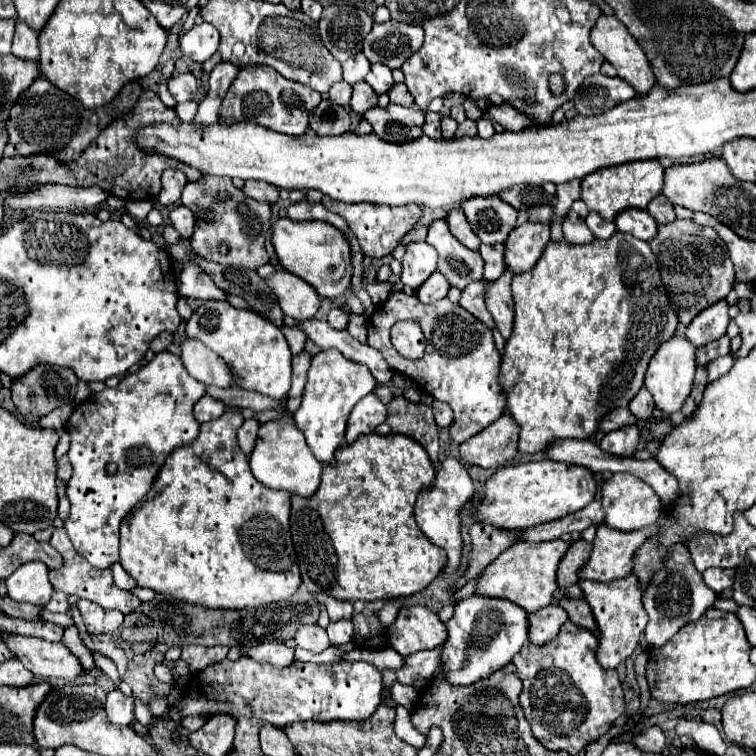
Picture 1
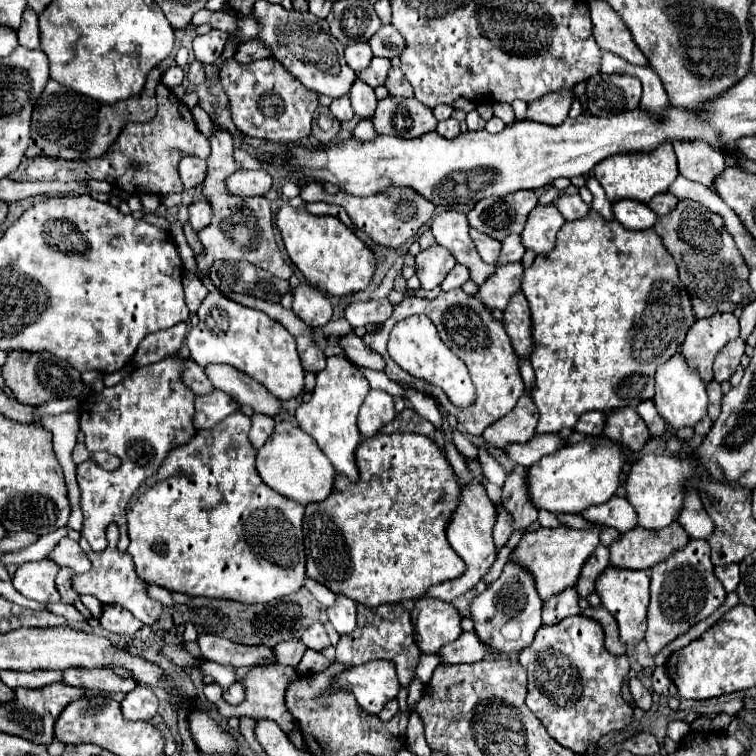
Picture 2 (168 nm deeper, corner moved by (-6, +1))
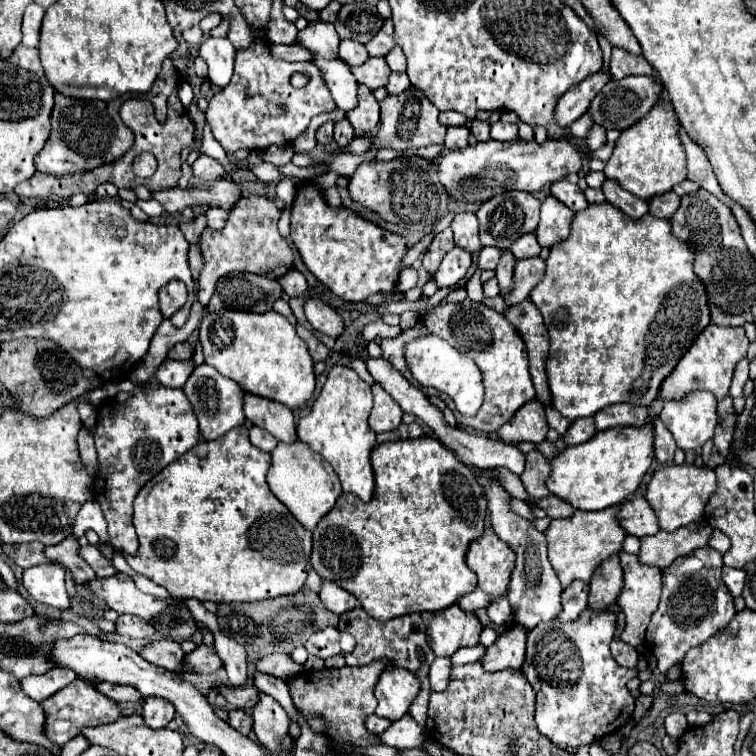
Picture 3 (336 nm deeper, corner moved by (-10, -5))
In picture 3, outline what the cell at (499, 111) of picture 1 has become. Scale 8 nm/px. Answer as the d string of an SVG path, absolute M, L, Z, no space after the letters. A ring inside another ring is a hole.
M605 69L597 71L595 75L591 75L591 79L583 79L579 85L571 87L557 103L557 113L555 113L555 119L559 123L563 123L563 127L569 127L577 117L581 117L591 101L595 99L595 95L613 79L613 75Z

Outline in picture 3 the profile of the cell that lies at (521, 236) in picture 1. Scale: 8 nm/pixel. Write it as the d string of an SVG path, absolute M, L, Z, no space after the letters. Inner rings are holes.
M547 195L541 203L541 221L535 231L541 247L553 247L555 243L563 241L571 231L573 215L575 213L567 205L553 195Z

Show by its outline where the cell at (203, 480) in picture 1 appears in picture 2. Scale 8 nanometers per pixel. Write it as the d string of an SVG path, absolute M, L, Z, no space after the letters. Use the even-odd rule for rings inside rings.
M241 411L231 413L211 429L197 435L181 447L175 447L159 473L147 479L127 507L129 547L137 575L163 589L193 597L229 599L243 605L269 603L277 597L297 593L305 581L303 553L303 505L291 501L267 487L255 471L255 449L247 433L251 419Z

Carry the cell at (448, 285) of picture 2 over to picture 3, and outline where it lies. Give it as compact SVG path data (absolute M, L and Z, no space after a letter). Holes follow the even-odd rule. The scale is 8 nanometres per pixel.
M483 247L481 253L479 253L479 269L495 269L499 259L503 255L503 249L497 249L497 247Z

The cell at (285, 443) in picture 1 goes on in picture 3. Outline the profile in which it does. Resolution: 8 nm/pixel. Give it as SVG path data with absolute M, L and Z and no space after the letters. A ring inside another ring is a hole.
M277 443L275 451L271 453L273 465L267 475L267 483L273 495L293 513L293 517L309 531L317 527L317 523L327 515L335 501L341 497L341 483L331 465L321 457L309 451L305 443Z

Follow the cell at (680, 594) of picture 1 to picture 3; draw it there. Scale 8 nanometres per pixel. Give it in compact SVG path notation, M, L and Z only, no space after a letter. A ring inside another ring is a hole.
M703 547L699 549L699 555L693 553L689 557L681 557L663 569L661 603L651 615L651 623L645 635L645 641L655 655L657 667L663 675L667 675L667 671L677 665L691 647L705 643L737 613L733 597L721 581L721 567L723 555L711 547ZM691 561L699 561L699 567L695 567Z

